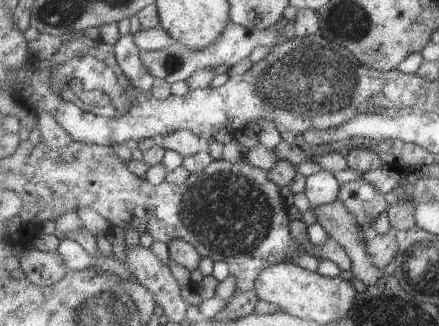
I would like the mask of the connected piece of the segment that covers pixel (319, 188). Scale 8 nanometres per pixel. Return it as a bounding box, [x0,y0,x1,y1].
[304,170,341,208]

